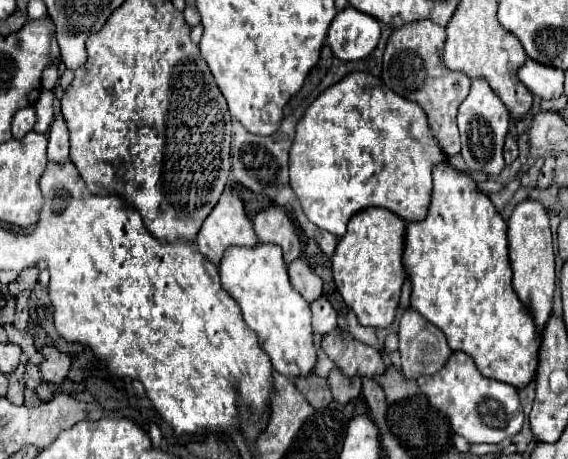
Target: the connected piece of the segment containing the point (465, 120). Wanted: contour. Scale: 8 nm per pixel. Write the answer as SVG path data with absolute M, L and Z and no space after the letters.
M484 78L472 80L470 94L458 108L458 130L462 138L462 158L470 170L482 170L486 174L500 174L504 168L502 148L508 134L510 112L498 94Z

